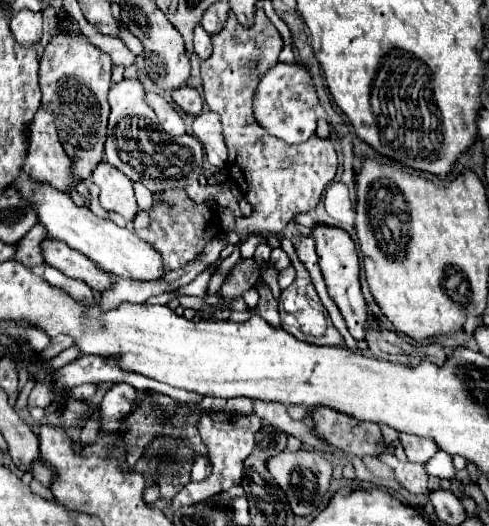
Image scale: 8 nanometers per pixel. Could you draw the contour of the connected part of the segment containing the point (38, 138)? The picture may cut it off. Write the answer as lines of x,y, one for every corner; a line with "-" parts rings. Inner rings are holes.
39,107
35,119
29,123
27,143
29,145
23,161
23,173
33,179
47,181
59,191
67,193
69,185
77,177
69,169
71,161
59,143
57,127
47,107

